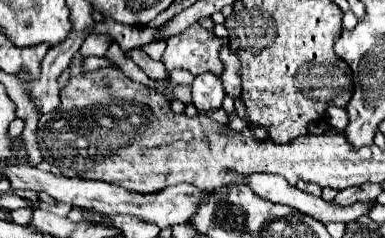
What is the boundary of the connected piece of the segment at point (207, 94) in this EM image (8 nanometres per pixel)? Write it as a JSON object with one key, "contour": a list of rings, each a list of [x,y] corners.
{"contour":[[[208,71],[208,73],[194,77],[192,97],[194,97],[194,105],[200,113],[208,111],[208,109],[218,109],[222,105],[224,95],[226,95],[224,85],[222,85],[222,79],[218,75]]]}

